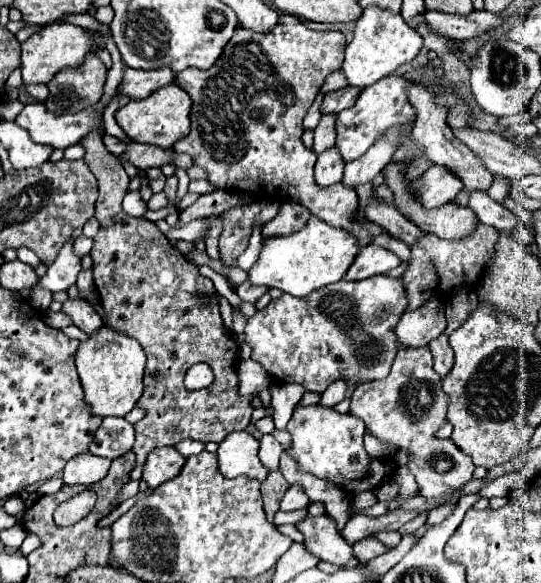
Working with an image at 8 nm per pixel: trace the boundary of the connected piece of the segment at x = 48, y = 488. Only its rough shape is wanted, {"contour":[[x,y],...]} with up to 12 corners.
{"contour":[[61,475],[39,485],[39,495],[57,493],[63,485]]}

